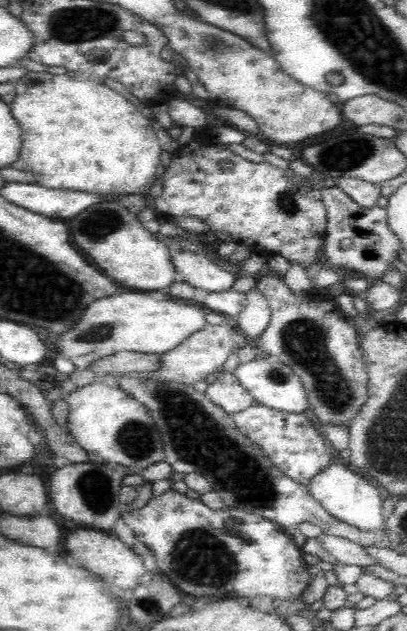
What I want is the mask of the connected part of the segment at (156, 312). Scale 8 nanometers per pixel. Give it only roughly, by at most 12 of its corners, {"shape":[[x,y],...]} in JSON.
{"shape":[[125,291],[89,303],[59,335],[77,367],[161,355],[207,311]]}

